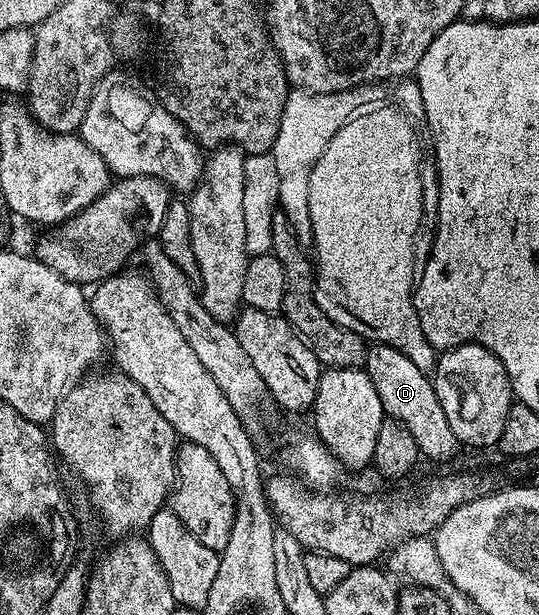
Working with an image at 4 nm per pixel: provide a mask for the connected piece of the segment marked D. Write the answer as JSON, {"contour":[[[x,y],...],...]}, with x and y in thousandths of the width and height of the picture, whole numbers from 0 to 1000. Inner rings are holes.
{"contour":[[[709,558],[690,559],[677,572],[673,602],[688,613],[696,639],[703,639],[716,676],[755,691],[763,711],[770,711],[776,735],[787,745],[790,740],[796,746],[833,746],[852,732],[844,704],[837,704],[837,691],[829,685],[829,672],[822,672],[822,659],[814,659],[801,615],[779,603],[757,580],[748,580],[740,567],[725,567],[725,561]]]}

